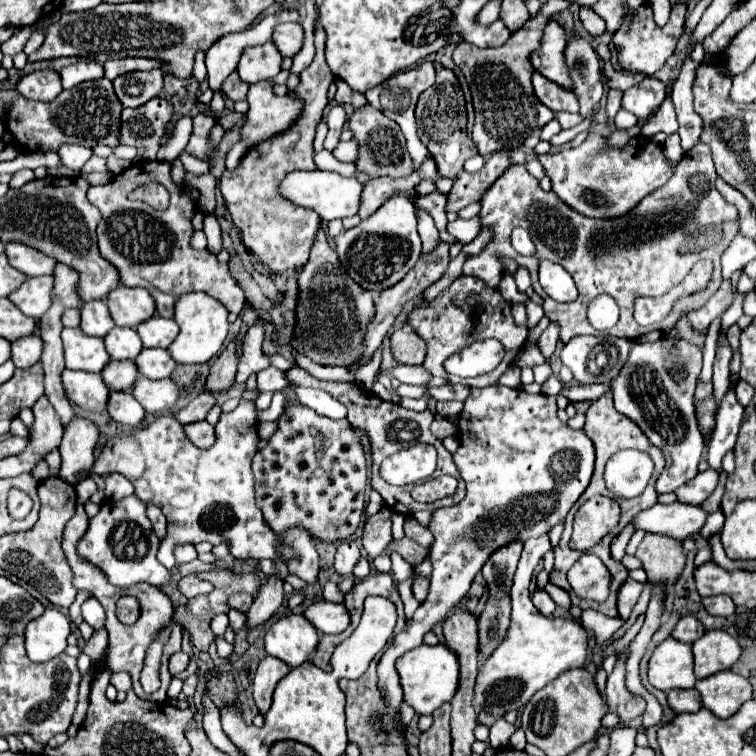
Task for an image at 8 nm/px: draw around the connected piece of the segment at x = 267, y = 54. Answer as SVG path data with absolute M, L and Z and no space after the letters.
M268 42L268 44L244 48L236 70L244 82L254 84L260 80L274 78L280 72L280 64L282 64L280 52L272 42Z

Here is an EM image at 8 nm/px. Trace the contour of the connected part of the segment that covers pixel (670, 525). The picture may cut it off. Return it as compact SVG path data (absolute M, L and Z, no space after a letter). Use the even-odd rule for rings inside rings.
M654 504L652 508L640 512L634 516L636 530L654 532L654 534L666 534L678 540L688 538L690 534L696 534L708 518L708 512L702 506L694 504Z

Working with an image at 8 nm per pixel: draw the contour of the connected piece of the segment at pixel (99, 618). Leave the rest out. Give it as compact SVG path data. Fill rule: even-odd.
M92 597L86 600L81 606L81 612L84 622L88 622L94 630L104 628L106 614L99 601Z

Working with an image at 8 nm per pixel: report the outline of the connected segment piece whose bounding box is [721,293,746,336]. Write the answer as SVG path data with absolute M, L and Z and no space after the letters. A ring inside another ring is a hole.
M738 293L730 308L728 308L728 310L726 310L726 312L722 315L721 324L723 325L722 328L724 328L724 336L726 336L727 329L732 324L735 324L742 315L744 315L743 301L745 295L746 293Z

